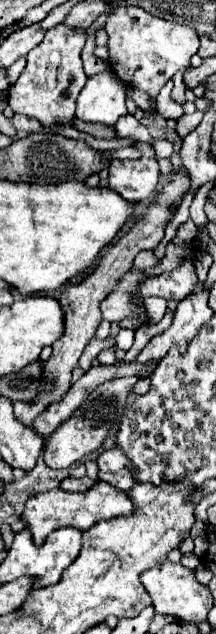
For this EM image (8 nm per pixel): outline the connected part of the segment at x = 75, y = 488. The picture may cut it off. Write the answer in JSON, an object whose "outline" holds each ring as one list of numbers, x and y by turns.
{"outline":[[82,476,82,478,64,478,62,484,60,484,60,488,66,490,66,492,84,492,92,484,94,484,94,480,88,478,88,476]]}

